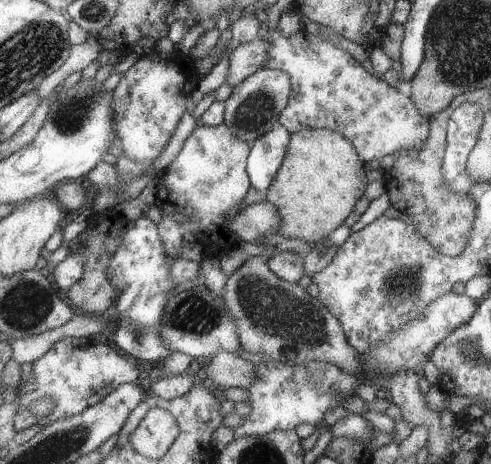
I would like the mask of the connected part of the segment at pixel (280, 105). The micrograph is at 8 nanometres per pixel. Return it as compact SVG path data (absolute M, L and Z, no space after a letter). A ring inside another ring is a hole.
M277 68L258 70L233 88L226 100L225 124L235 132L235 138L253 145L258 138L281 126L280 113L289 106L292 88L292 78L285 70Z

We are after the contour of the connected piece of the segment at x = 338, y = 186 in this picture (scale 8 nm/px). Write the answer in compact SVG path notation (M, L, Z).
M304 128L292 133L285 160L275 176L273 186L266 194L266 199L277 207L283 218L281 238L303 239L311 244L317 244L333 234L335 229L343 225L343 222L351 216L359 198L365 196L367 184L369 184L367 171L367 162L359 156L351 140L347 140L341 132L331 128Z

